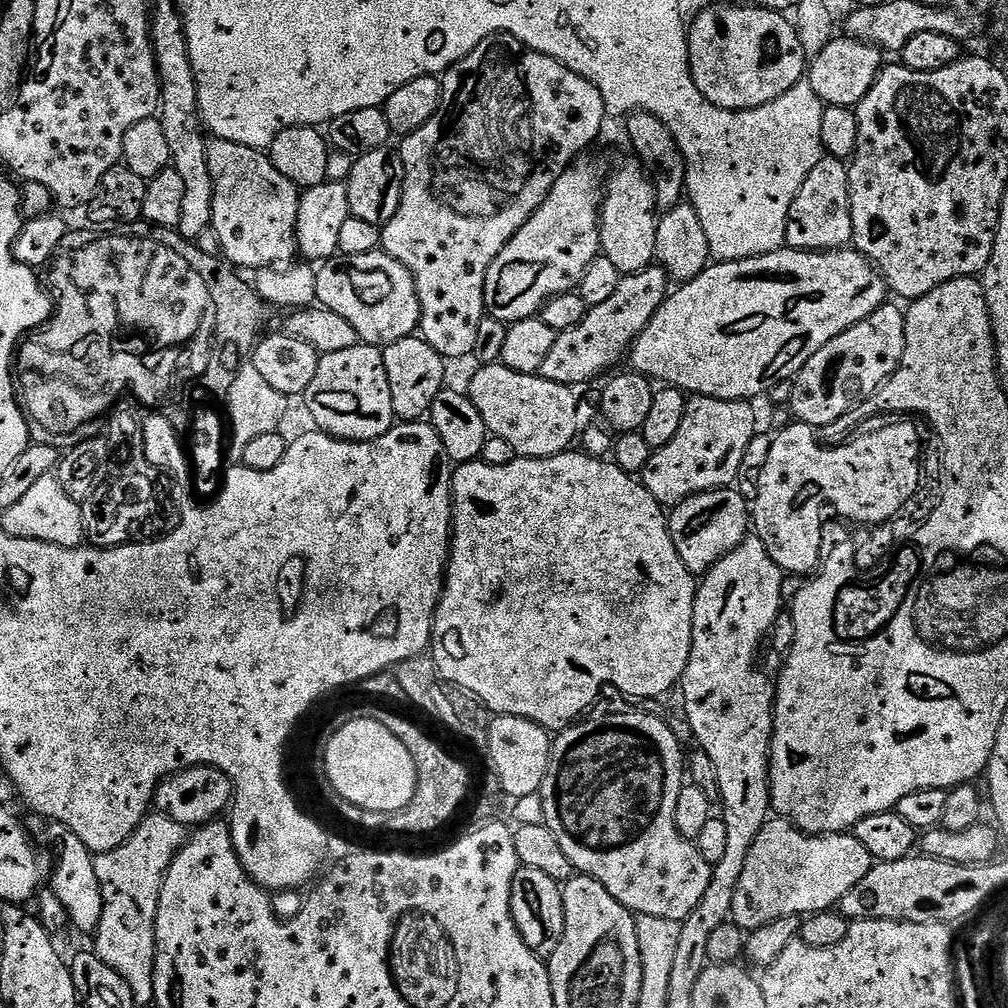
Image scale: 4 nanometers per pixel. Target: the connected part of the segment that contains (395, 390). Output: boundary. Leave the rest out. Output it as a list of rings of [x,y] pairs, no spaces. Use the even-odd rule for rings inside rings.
[[[413,334],[383,349],[386,378],[390,378],[392,415],[400,422],[420,422],[432,411],[434,398],[446,387],[444,367],[446,361],[419,335]]]

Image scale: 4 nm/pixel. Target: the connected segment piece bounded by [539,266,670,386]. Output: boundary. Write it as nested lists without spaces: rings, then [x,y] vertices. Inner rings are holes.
[[[649,266],[641,272],[629,272],[621,275],[618,290],[614,295],[599,306],[588,308],[582,322],[570,326],[570,330],[559,333],[554,347],[546,362],[542,362],[539,375],[550,382],[577,386],[596,380],[607,368],[612,368],[620,359],[629,355],[632,343],[646,330],[650,318],[664,304],[670,294],[670,277],[663,268]]]

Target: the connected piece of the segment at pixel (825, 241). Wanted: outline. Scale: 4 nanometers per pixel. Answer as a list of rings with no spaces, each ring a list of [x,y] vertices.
[[[825,158],[810,170],[806,182],[802,182],[802,190],[798,190],[794,198],[794,206],[790,206],[786,244],[801,252],[835,252],[852,244],[848,164],[845,161]]]

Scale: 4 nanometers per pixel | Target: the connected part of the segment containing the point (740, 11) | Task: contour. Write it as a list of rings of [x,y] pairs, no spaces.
[[[716,4],[704,12],[700,20],[691,21],[688,33],[688,61],[692,77],[700,93],[711,104],[720,108],[743,110],[757,108],[801,83],[806,76],[806,57],[796,25],[783,12],[771,12],[761,8],[731,8],[728,4]]]

